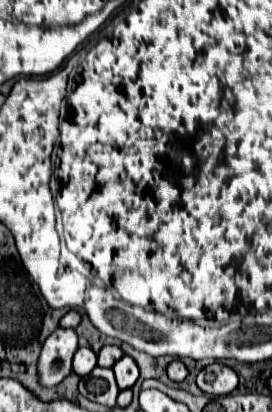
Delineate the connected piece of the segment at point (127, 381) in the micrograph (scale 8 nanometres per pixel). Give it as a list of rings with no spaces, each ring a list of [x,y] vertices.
[[[126,355],[112,367],[112,371],[114,371],[116,385],[118,385],[120,391],[130,389],[136,383],[136,379],[138,379],[138,365],[136,365],[134,359],[130,359]]]

